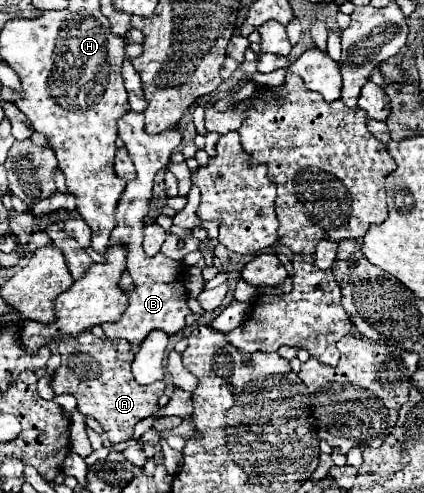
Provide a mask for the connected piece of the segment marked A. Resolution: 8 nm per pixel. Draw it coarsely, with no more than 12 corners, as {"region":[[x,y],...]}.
{"region":[[60,339],[54,393],[72,393],[110,443],[158,411],[124,339]]}

